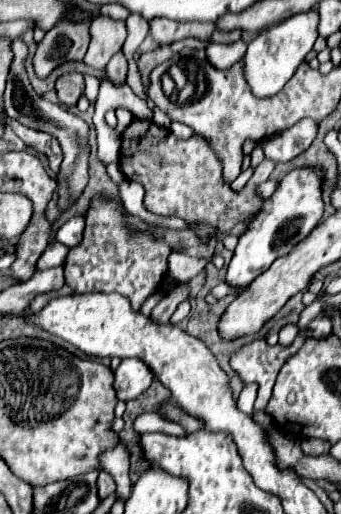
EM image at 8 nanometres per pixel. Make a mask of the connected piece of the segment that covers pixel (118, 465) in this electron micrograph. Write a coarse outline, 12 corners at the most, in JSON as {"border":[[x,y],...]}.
{"border":[[123,442],[99,454],[99,470],[117,482],[129,498],[129,450]]}

